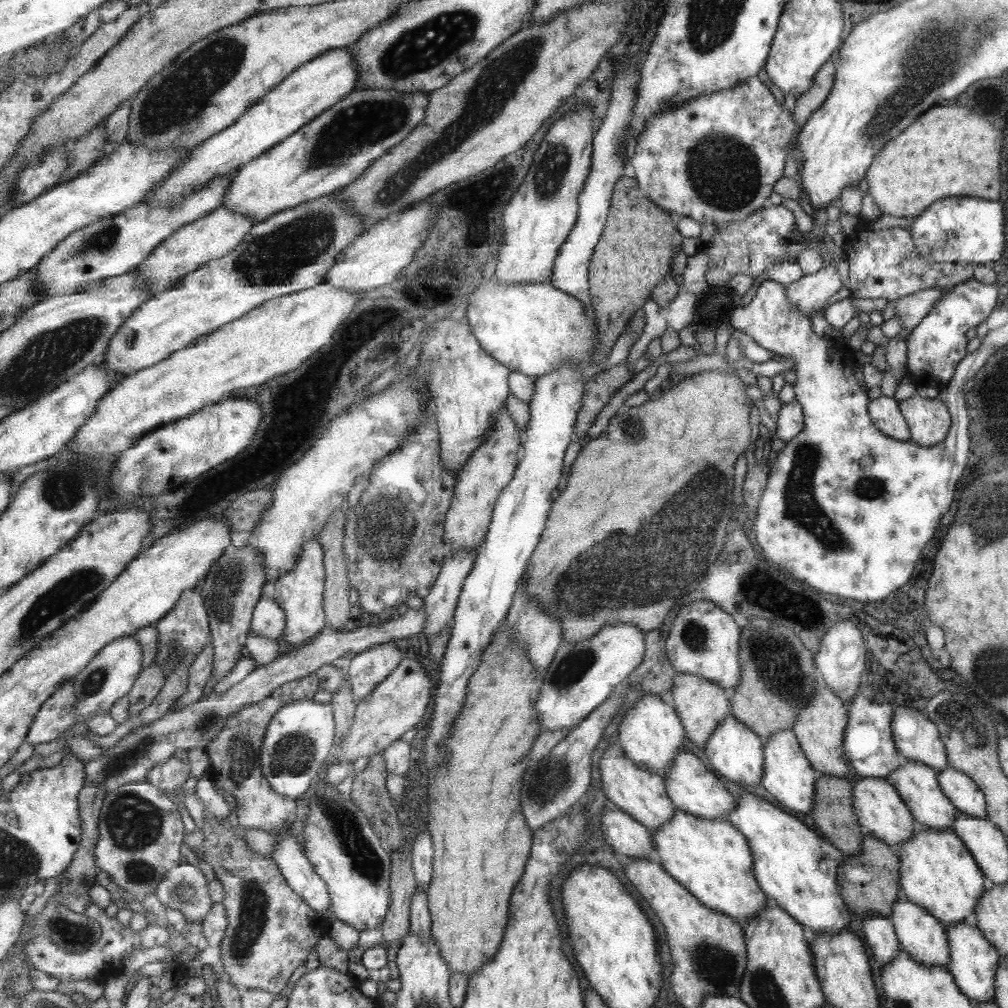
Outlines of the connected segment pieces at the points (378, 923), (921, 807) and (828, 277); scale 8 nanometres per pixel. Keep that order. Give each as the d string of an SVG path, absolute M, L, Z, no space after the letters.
M326 767L314 782L315 794L308 799L308 818L301 837L317 874L328 884L333 918L357 930L381 927L392 899L392 856L382 845L369 818L353 799L344 798L335 786L325 786Z
M906 761L886 776L889 784L899 793L901 800L911 809L919 826L941 832L952 832L953 820L956 819L956 807L944 795L937 780L939 773L928 765L916 761Z
M831 265L819 268L815 274L807 274L796 282L785 285L788 301L806 316L809 316L826 305L837 290L841 288L841 280L837 270Z

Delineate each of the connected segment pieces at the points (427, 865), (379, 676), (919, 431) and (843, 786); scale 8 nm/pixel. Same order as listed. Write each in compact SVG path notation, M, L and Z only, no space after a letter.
M424 829L414 841L413 864L417 877L417 891L429 890L434 873L434 854L436 848L432 834Z
M393 641L356 653L347 670L353 685L354 702L358 705L363 703L388 679L403 659L399 646Z
M914 393L899 402L899 407L908 423L912 442L929 447L946 439L951 413L943 402L935 402L935 398L921 398Z
M820 773L816 777L815 799L813 801L810 816L819 829L832 845L841 849L846 856L855 856L860 852L861 843L864 838L864 831L856 819L855 809L852 807L852 787L850 779L844 780L841 777L827 776Z

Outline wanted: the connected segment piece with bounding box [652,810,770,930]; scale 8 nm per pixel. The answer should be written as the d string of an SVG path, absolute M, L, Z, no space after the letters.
M676 810L673 812L671 821L652 832L652 844L659 856L659 865L669 873L669 876L684 885L702 905L731 917L743 930L747 928L750 919L758 916L759 911L770 904L763 889L757 884L752 869L752 851L748 847L748 841L735 826L725 821L707 820Z

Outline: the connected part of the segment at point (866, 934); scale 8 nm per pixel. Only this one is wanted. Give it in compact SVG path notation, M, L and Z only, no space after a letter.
M866 914L862 920L863 938L875 960L885 965L900 952L900 946L890 919Z

